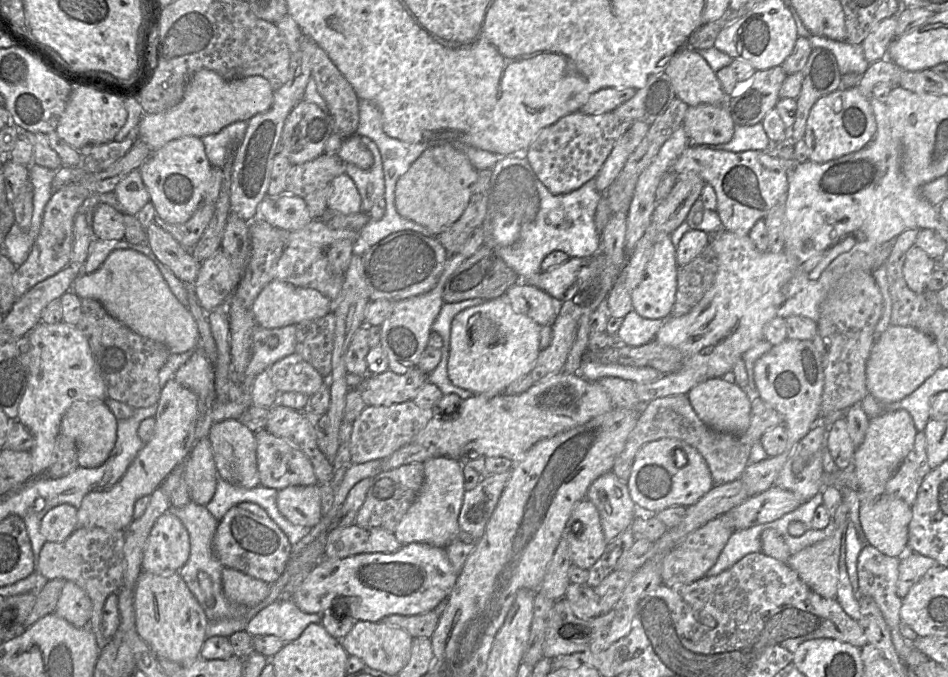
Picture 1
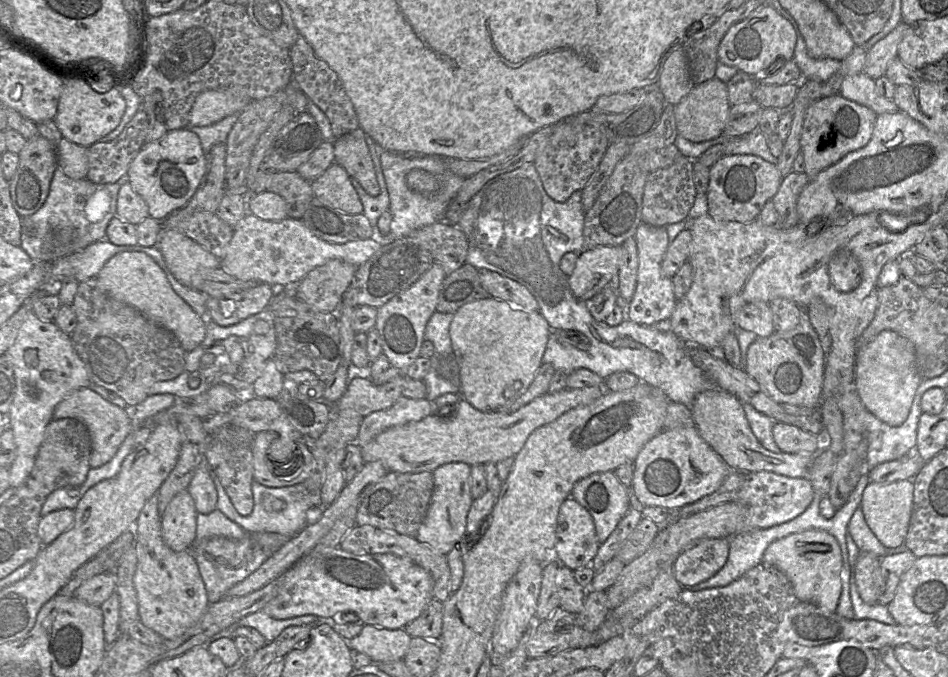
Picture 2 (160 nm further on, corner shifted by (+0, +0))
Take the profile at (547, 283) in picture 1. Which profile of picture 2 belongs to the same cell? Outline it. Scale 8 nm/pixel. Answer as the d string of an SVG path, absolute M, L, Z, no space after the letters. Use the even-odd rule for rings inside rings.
M597 246L578 253L575 268L568 276L574 296L589 300L605 286L614 284L622 257L621 246Z

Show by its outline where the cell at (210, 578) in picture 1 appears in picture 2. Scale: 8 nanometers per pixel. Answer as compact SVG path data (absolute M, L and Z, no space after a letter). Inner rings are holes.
M218 509L209 514L197 512L196 524L196 541L215 536L241 540L247 534L243 528L227 518Z

